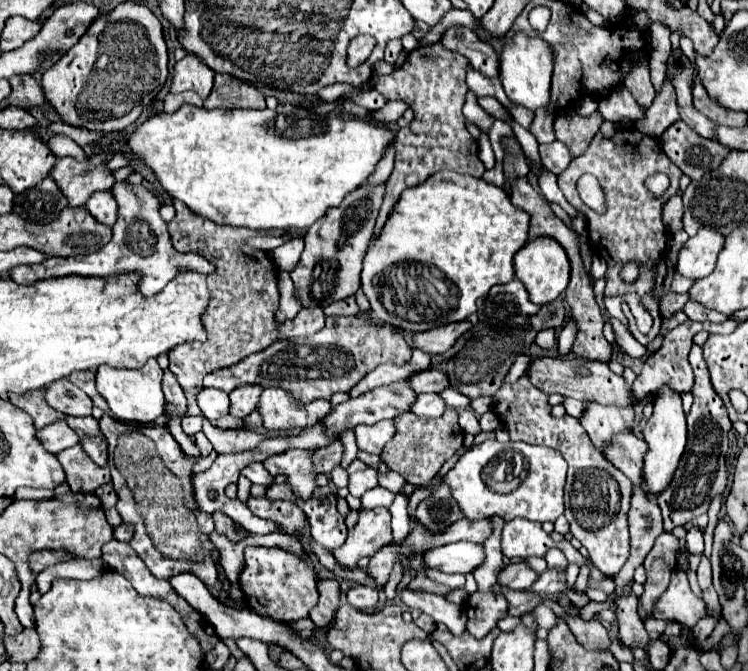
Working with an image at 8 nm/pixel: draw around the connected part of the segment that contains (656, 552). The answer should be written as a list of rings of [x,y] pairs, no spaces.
[[[662,533],[656,539],[652,551],[646,555],[644,567],[648,579],[644,583],[644,593],[638,605],[638,615],[644,621],[652,617],[658,595],[662,595],[662,591],[666,591],[666,587],[670,585],[670,575],[676,569],[676,551],[678,551],[678,539],[672,533]]]

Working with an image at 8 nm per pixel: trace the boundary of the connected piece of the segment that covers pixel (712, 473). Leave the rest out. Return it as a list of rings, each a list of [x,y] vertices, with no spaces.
[[[700,345],[692,347],[690,365],[694,371],[694,387],[692,387],[694,405],[688,413],[688,443],[678,463],[678,471],[674,471],[674,479],[670,481],[670,487],[666,487],[662,495],[658,495],[658,505],[662,509],[666,531],[678,525],[686,525],[688,521],[694,521],[696,517],[706,513],[710,507],[710,501],[716,495],[724,493],[726,481],[728,481],[726,453],[728,453],[728,433],[732,429],[732,421],[728,419],[722,399],[714,395]]]

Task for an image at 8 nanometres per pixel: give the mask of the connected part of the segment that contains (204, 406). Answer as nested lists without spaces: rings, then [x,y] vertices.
[[[202,389],[198,393],[198,407],[210,421],[214,421],[230,413],[230,397],[218,389]]]

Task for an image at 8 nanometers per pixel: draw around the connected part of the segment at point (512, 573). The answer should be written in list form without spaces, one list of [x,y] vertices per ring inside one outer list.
[[[522,561],[518,565],[508,563],[498,573],[498,583],[508,585],[510,589],[530,589],[530,585],[538,579],[538,575]]]

